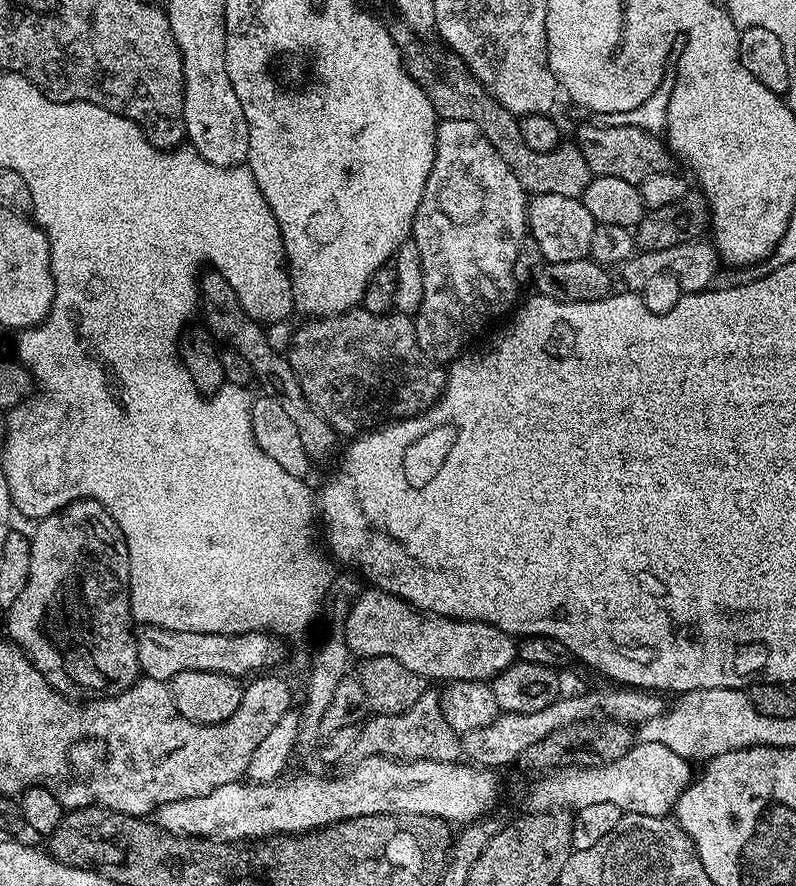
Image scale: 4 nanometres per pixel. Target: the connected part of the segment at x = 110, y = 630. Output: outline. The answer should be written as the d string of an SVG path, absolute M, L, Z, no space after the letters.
M76 500L73 504L68 504L60 511L50 514L45 520L39 521L33 528L36 529L30 532L32 542L30 546L30 578L26 582L22 594L18 594L18 598L14 598L14 602L6 610L8 639L24 651L28 661L44 676L49 688L55 689L60 695L68 697L73 702L105 700L108 696L117 696L120 692L125 692L131 684L135 684L137 680L141 679L142 673L136 649L132 607L128 601L128 551L122 530L118 530L114 518L110 518L107 510L93 500Z

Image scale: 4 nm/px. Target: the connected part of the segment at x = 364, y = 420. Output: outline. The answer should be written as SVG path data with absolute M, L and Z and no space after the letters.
M357 306L339 316L308 318L303 322L305 324L300 324L292 333L286 355L306 398L341 437L355 438L371 429L377 423L376 404L382 411L389 412L389 417L403 418L427 413L444 395L448 373L424 353L422 346L418 346L413 317L395 310L379 316L370 314L363 306Z

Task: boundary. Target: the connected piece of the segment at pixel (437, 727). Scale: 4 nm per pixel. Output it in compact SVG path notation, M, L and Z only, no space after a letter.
M425 690L422 698L404 710L402 714L385 716L369 715L359 725L359 751L364 756L390 756L393 760L447 760L456 762L462 756L462 740L450 722L446 722L444 707L440 704L440 692Z

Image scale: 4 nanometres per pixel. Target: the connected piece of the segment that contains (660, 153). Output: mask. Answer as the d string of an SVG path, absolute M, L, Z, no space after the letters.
M584 124L574 137L574 143L580 149L582 158L586 158L593 176L622 178L622 182L639 186L652 174L666 172L673 167L674 157L659 135L634 126L600 124Z

